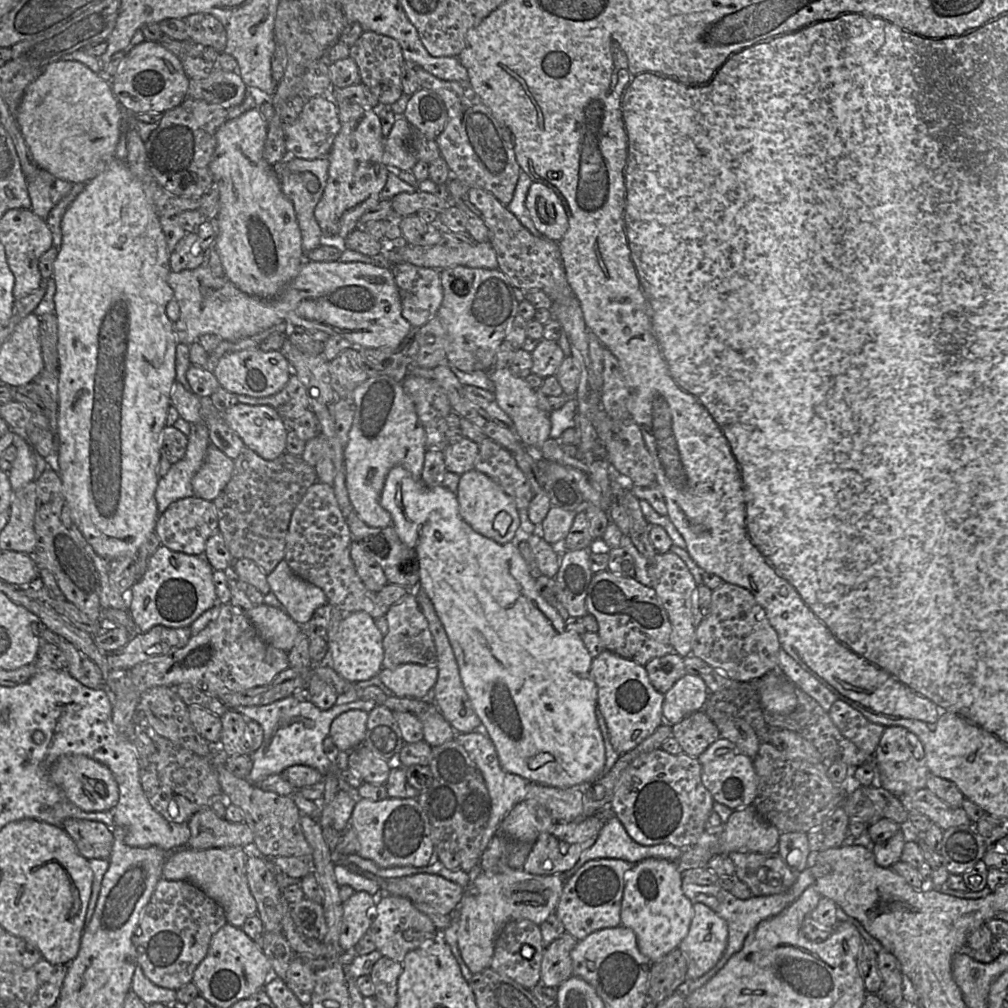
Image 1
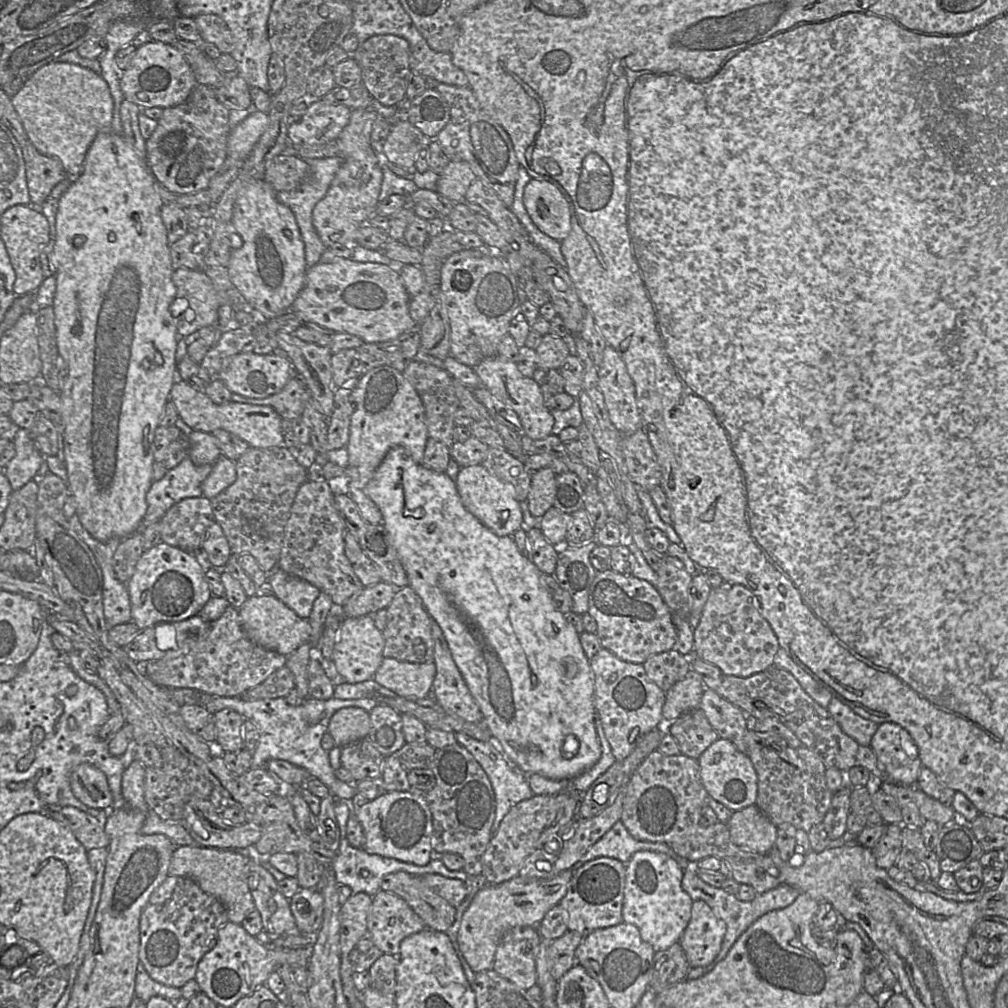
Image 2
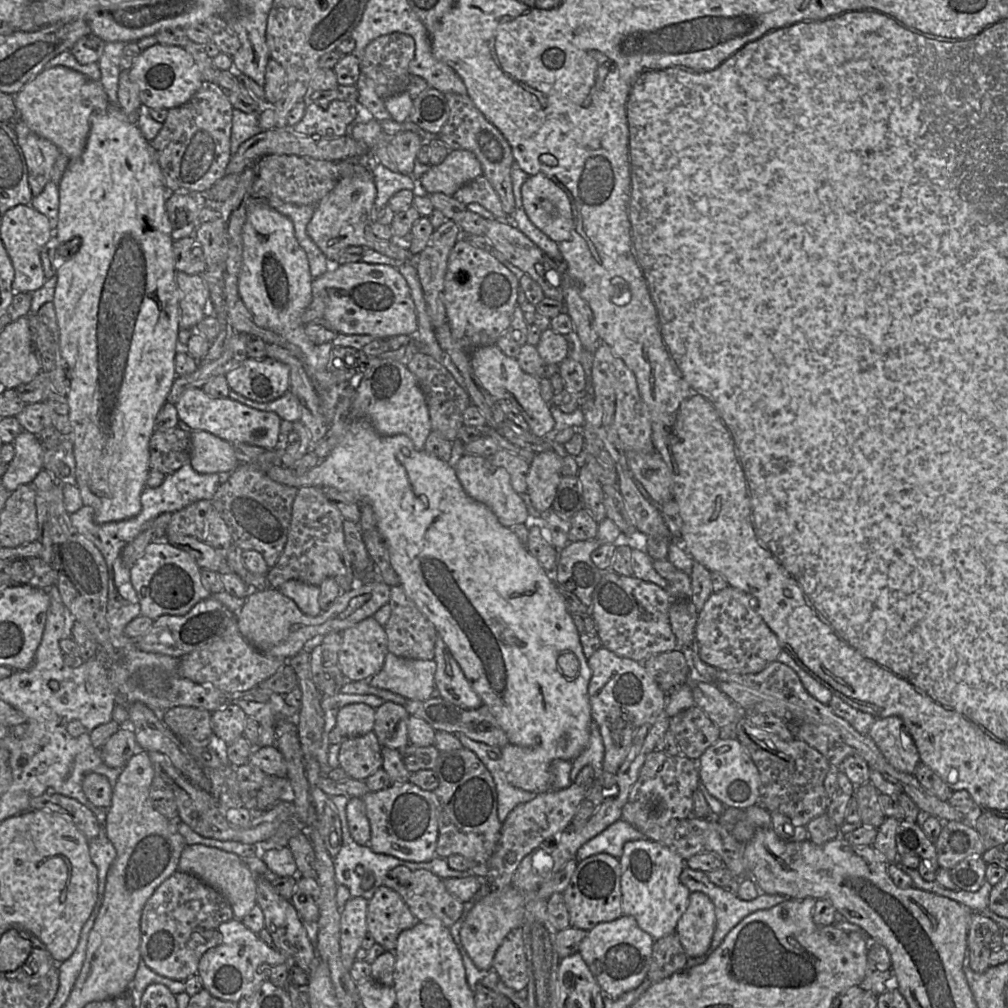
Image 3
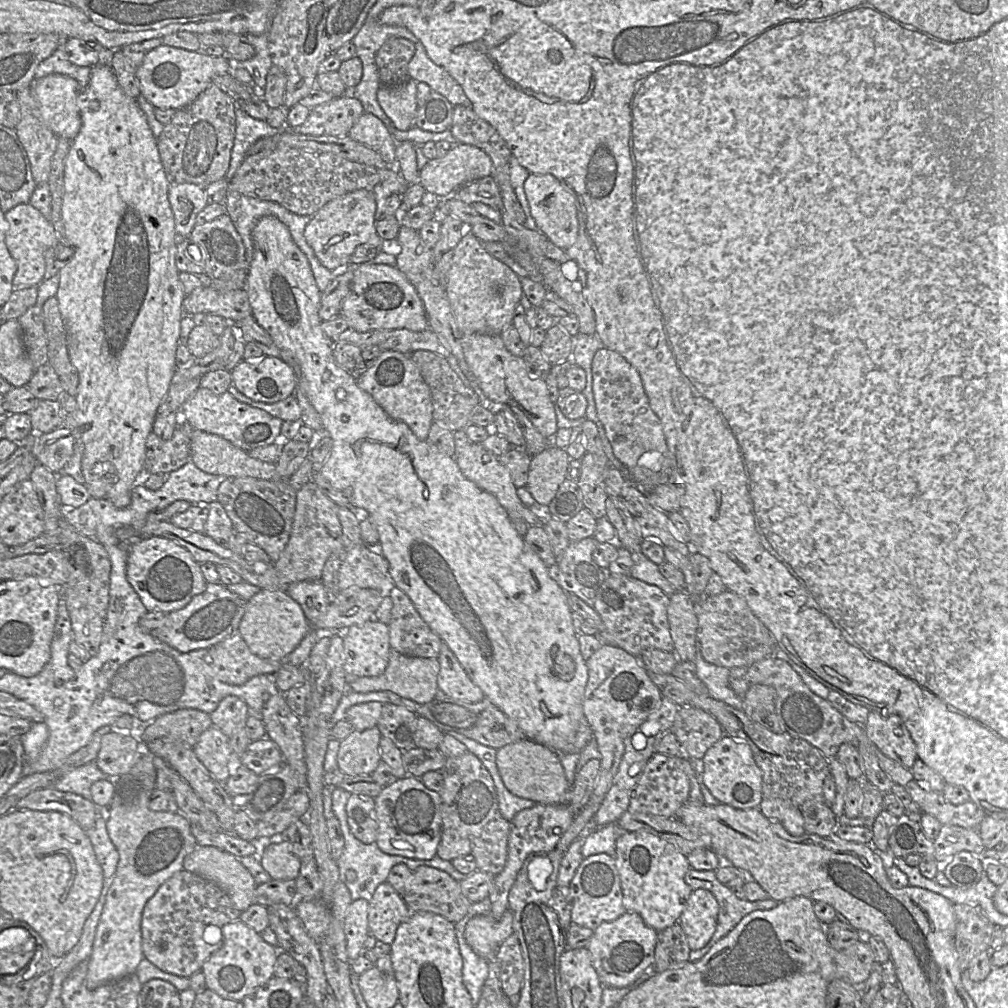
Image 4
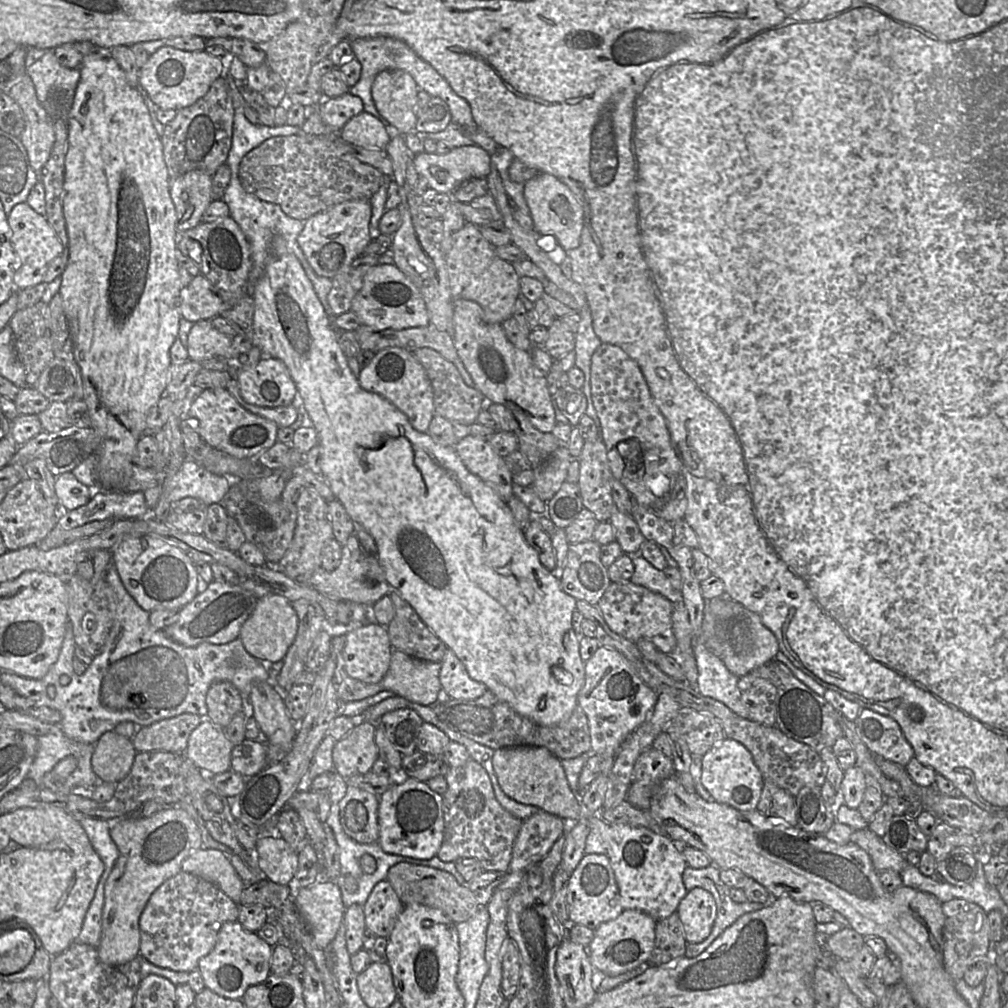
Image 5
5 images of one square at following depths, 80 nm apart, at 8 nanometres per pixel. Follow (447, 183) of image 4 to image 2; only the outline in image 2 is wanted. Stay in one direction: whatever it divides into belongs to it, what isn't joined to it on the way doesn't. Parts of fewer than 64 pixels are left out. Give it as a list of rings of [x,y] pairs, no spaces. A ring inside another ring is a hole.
[[[450,161],[437,180],[437,192],[454,203],[465,201],[465,194],[476,176],[464,161]]]

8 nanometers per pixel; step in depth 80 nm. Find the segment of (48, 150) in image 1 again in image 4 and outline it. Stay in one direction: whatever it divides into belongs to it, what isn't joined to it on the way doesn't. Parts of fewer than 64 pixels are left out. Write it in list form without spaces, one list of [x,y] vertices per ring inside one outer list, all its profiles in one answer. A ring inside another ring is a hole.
[[[49,74],[34,79],[31,91],[36,102],[41,121],[57,136],[72,141],[81,128],[81,115],[77,106],[77,97],[82,91],[78,82],[65,75]]]

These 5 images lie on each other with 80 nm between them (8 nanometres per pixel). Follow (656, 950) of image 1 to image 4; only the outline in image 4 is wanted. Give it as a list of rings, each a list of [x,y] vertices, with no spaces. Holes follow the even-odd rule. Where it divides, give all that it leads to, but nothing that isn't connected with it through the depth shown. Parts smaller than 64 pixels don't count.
[[[644,830],[626,832],[616,840],[615,861],[626,911],[638,913],[657,932],[679,921],[692,892],[684,879],[691,867],[675,844]]]

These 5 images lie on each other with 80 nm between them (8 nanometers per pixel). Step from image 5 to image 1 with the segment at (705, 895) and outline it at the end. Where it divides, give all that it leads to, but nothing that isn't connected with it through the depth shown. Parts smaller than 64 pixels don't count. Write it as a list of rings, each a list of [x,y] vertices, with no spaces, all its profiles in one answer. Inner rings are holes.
[[[702,903],[693,904],[693,919],[679,950],[687,963],[685,984],[709,972],[728,944],[727,922]]]

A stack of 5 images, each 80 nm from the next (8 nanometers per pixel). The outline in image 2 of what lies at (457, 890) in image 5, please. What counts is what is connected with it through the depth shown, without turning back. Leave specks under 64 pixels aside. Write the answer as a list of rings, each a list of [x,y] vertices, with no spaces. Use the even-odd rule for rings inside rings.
[[[391,873],[382,878],[380,889],[404,899],[427,928],[445,932],[455,920],[456,908],[436,894],[422,875]]]

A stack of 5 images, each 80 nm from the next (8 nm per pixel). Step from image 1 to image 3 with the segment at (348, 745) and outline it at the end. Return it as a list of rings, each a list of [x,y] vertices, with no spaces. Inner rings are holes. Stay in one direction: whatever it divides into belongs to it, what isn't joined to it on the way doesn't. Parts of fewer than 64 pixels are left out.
[[[354,703],[338,711],[336,727],[344,737],[355,737],[372,731],[374,721],[375,708],[364,703]]]

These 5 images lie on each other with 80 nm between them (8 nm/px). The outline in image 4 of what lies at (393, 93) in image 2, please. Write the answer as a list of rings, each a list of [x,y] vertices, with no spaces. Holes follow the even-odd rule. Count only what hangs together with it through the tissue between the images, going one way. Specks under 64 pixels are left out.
[[[405,38],[388,39],[376,53],[380,87],[395,86],[410,78],[407,67],[414,56],[415,45]]]

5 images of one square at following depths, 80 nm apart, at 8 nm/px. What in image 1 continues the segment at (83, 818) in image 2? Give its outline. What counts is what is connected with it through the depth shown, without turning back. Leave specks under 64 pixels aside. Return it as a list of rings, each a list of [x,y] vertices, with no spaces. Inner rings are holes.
[[[68,818],[62,828],[74,840],[80,854],[87,860],[109,859],[113,845],[111,828],[85,819]]]

